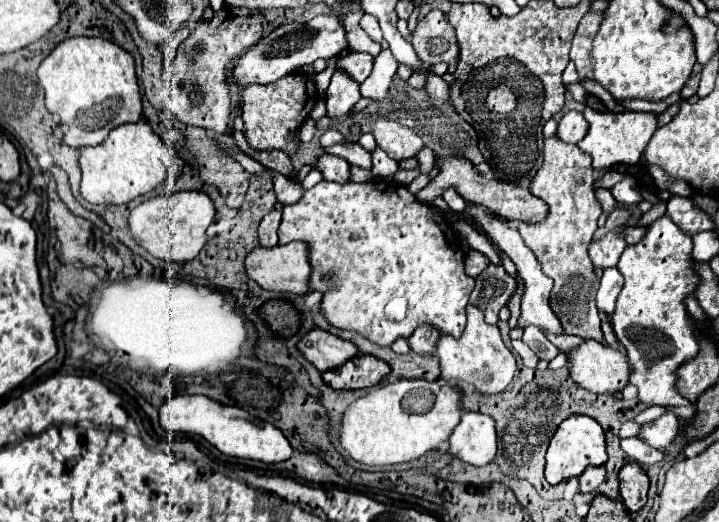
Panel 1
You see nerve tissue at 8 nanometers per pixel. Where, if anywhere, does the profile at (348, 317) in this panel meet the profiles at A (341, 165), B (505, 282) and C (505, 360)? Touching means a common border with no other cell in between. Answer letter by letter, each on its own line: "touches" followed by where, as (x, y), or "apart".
A: touches (337, 182)
B: touches (471, 290)
C: touches (463, 326)

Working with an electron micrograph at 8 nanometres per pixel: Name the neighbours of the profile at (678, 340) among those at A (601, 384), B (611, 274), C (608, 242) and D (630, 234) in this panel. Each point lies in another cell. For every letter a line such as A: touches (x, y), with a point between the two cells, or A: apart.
A: touches (630, 366)
B: touches (619, 290)
C: touches (620, 255)
D: touches (640, 240)

